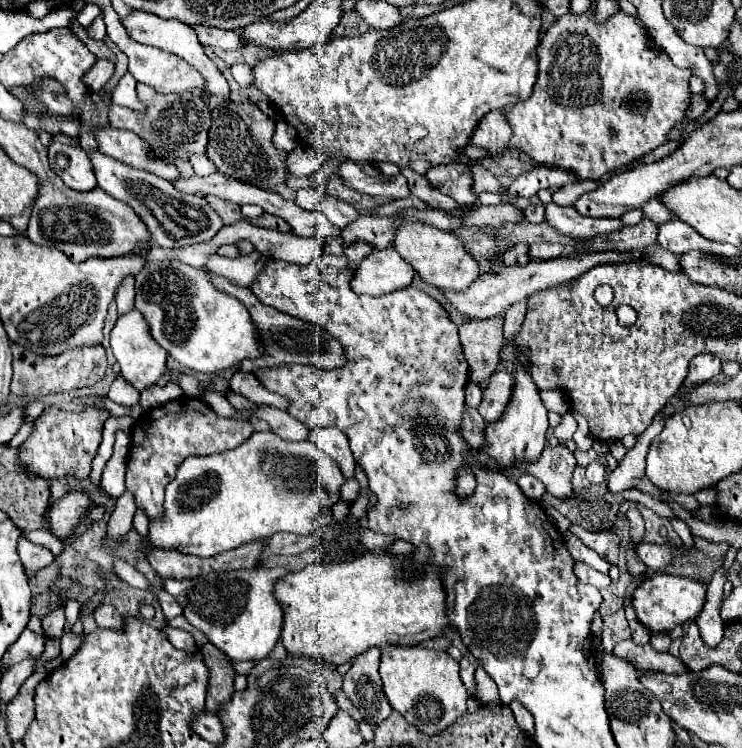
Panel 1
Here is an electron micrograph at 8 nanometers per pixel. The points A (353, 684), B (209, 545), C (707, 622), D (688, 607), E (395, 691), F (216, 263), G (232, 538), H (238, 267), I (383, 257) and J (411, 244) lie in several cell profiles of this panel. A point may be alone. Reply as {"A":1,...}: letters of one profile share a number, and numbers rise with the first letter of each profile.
{"A":1,"B":2,"C":3,"D":4,"E":5,"F":6,"G":2,"H":6,"I":7,"J":8}

